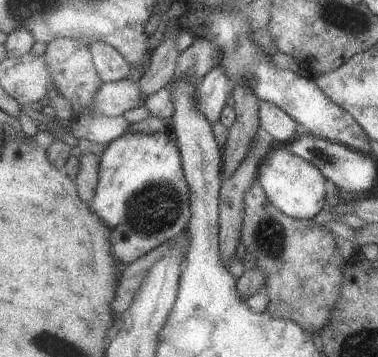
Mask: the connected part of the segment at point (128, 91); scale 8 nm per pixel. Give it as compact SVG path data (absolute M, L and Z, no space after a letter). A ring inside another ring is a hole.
M130 79L104 83L96 92L94 107L89 112L91 117L120 117L126 111L143 106L146 102L139 87Z

